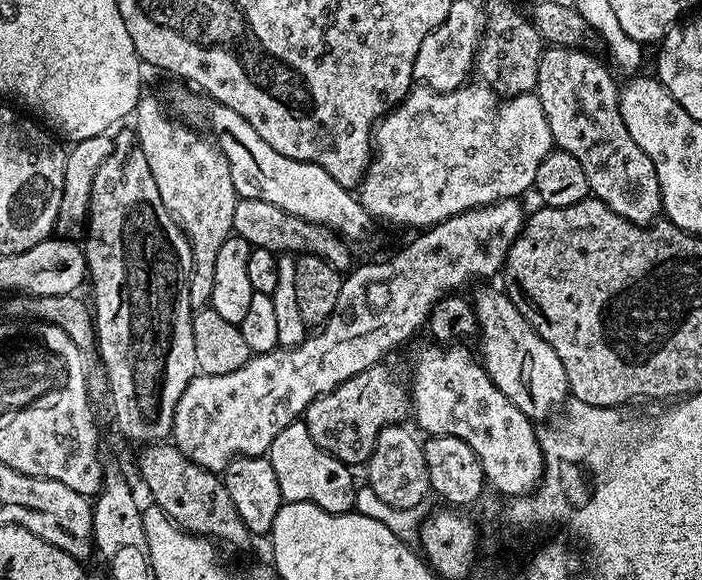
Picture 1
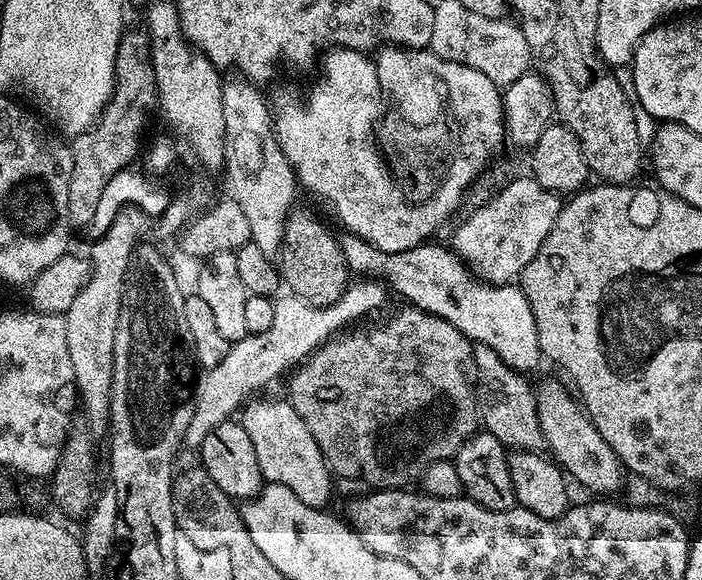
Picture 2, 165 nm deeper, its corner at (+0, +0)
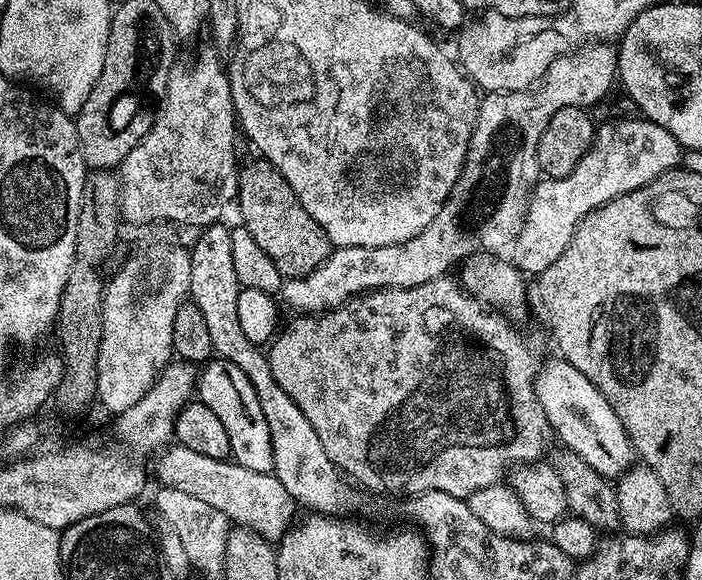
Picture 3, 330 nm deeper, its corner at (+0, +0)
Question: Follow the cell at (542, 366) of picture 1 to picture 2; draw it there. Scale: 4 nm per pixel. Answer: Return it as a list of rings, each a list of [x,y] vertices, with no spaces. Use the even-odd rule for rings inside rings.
[[[544,380],[540,388],[538,386],[535,389],[538,422],[547,451],[573,481],[576,479],[582,487],[589,488],[592,494],[612,494],[608,492],[618,491],[620,483],[621,488],[625,483],[625,469],[614,450],[606,446],[606,438],[602,438],[602,434],[598,434],[592,425],[588,413],[577,403],[573,393],[569,392],[556,380]]]

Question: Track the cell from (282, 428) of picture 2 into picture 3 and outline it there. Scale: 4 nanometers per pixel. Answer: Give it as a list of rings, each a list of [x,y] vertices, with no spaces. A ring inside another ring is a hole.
[[[213,358],[199,369],[196,382],[196,392],[199,403],[210,406],[214,414],[226,426],[226,435],[230,438],[231,459],[237,464],[246,466],[246,470],[272,472],[272,447],[270,446],[270,426],[266,424],[266,417],[262,414],[262,406],[258,404],[258,394],[254,394],[254,386],[250,386],[250,378],[234,366],[234,362]]]

